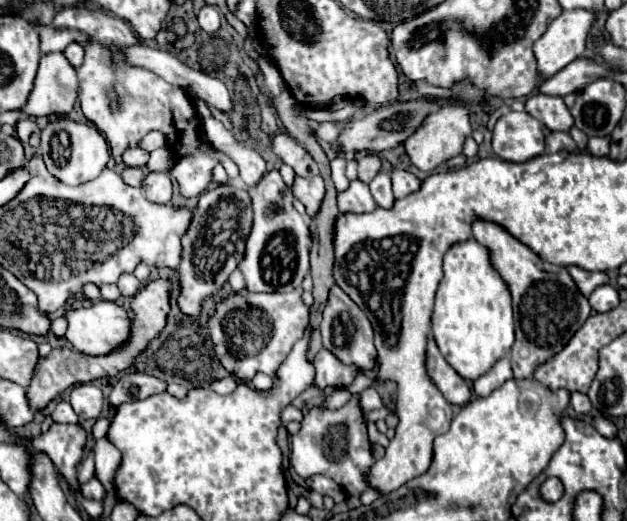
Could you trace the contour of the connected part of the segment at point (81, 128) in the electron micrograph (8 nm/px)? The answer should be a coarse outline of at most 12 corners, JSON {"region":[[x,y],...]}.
{"region":[[92,123],[42,129],[48,171],[66,185],[96,179],[110,159]]}

